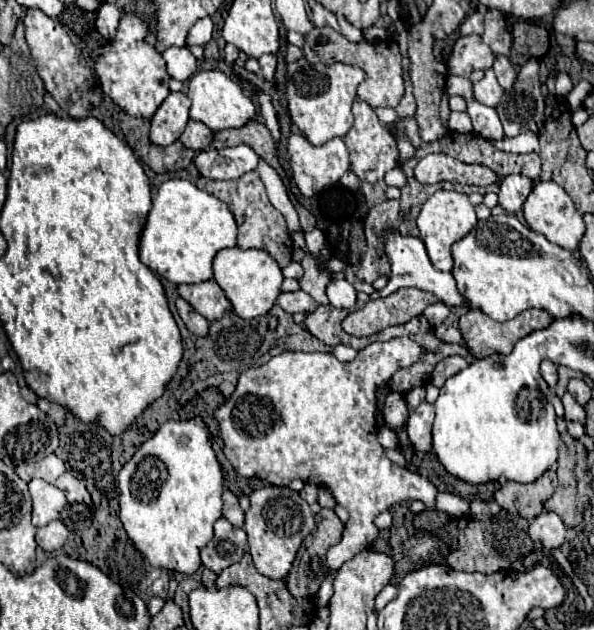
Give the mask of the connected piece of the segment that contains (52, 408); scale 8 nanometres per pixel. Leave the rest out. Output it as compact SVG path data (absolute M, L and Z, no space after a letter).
M39 399L39 409L43 411L43 413L47 413L59 427L61 425L65 425L65 407L61 407L61 405L57 405L57 403L49 403L47 399Z

